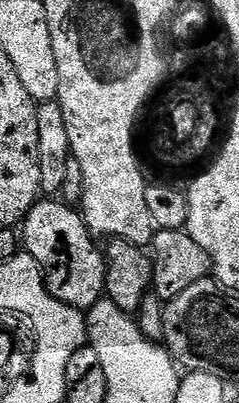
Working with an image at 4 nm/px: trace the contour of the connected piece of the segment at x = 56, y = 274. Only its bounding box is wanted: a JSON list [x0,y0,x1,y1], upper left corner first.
[20,199,106,311]

